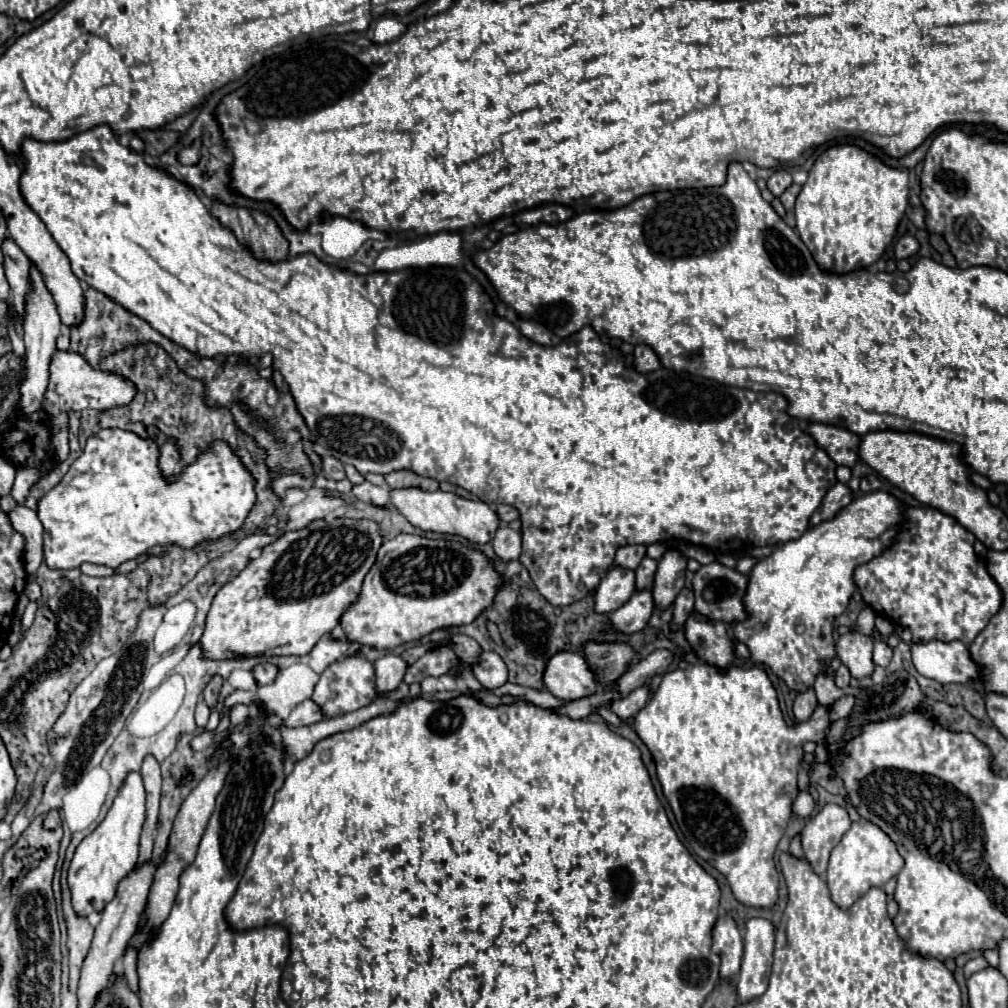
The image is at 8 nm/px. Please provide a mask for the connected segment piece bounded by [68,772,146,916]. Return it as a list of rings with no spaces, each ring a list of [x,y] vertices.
[[[132,772],[124,780],[106,818],[76,848],[68,868],[68,888],[72,894],[72,908],[78,916],[88,916],[90,912],[104,910],[104,906],[116,896],[120,880],[128,872],[132,872],[138,860],[138,842],[142,824],[146,820],[144,804],[146,804],[146,790],[142,784],[142,776],[138,772]]]

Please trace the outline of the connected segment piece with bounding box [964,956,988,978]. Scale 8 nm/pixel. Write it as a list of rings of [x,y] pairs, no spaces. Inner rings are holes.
[[[982,956],[972,958],[972,960],[970,960],[970,962],[966,962],[966,966],[964,966],[964,976],[966,976],[966,978],[970,978],[974,972],[984,970],[986,966],[988,966],[988,962],[986,962]]]

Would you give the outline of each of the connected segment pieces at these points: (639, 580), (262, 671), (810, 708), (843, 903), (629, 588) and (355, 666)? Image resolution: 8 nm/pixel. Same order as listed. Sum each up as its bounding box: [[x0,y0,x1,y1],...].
[[636,558,656,590],[252,662,278,684],[794,688,818,722],[828,820,902,910],[594,568,634,614],[312,656,376,718]]

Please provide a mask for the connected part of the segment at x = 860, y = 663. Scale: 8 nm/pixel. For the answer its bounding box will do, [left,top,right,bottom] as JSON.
[836,632,874,680]

